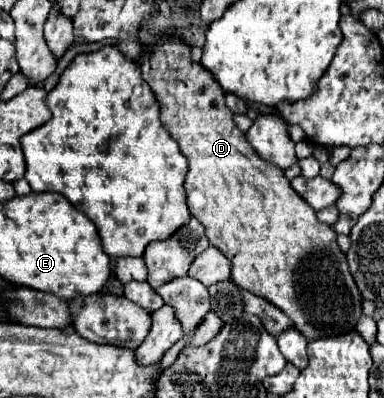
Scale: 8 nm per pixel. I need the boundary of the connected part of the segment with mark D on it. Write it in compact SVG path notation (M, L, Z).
M170 37L160 41L154 49L156 51L144 53L138 61L142 79L152 87L162 105L160 119L164 121L164 127L188 159L190 171L184 187L190 215L204 225L210 245L220 249L230 259L232 281L240 289L246 289L284 311L308 341L354 331L358 319L362 317L362 297L348 271L346 257L336 243L336 231L316 219L314 209L310 209L290 187L282 169L258 157L246 135L234 125L234 113L224 103L224 91L218 83L214 83L214 79L210 79L210 75L206 75L206 71L202 71L200 63L192 63L190 47L180 39Z

